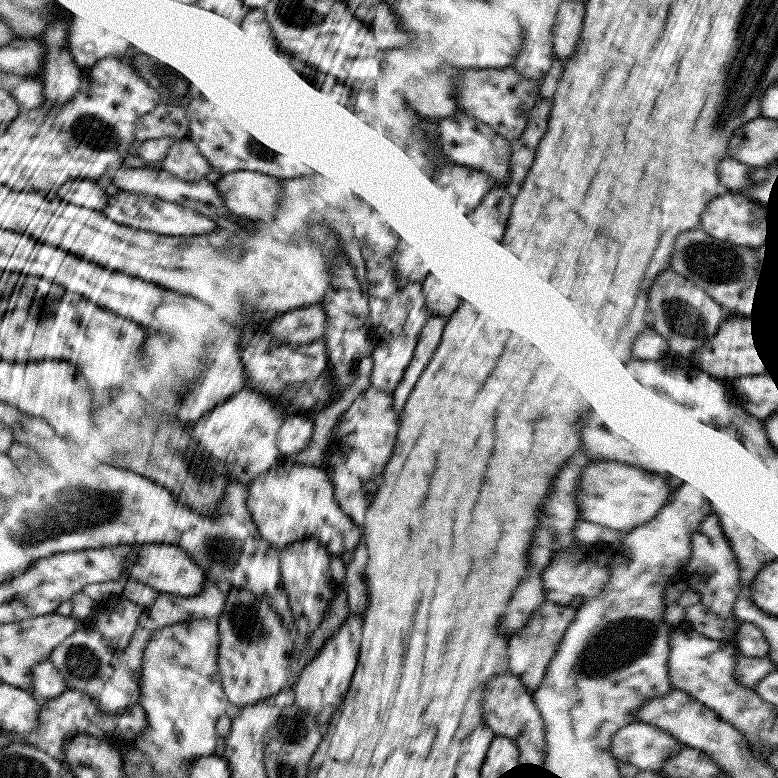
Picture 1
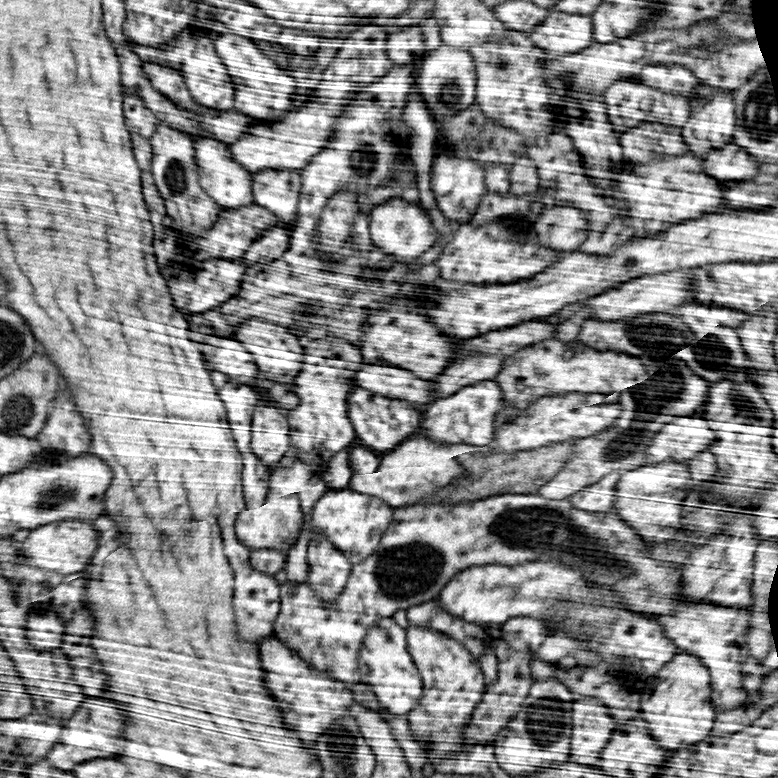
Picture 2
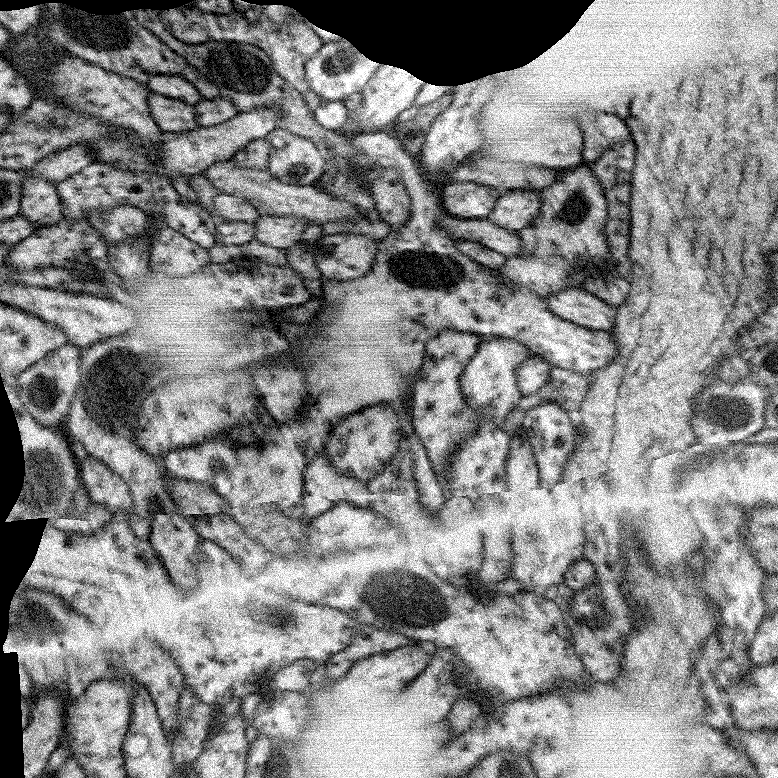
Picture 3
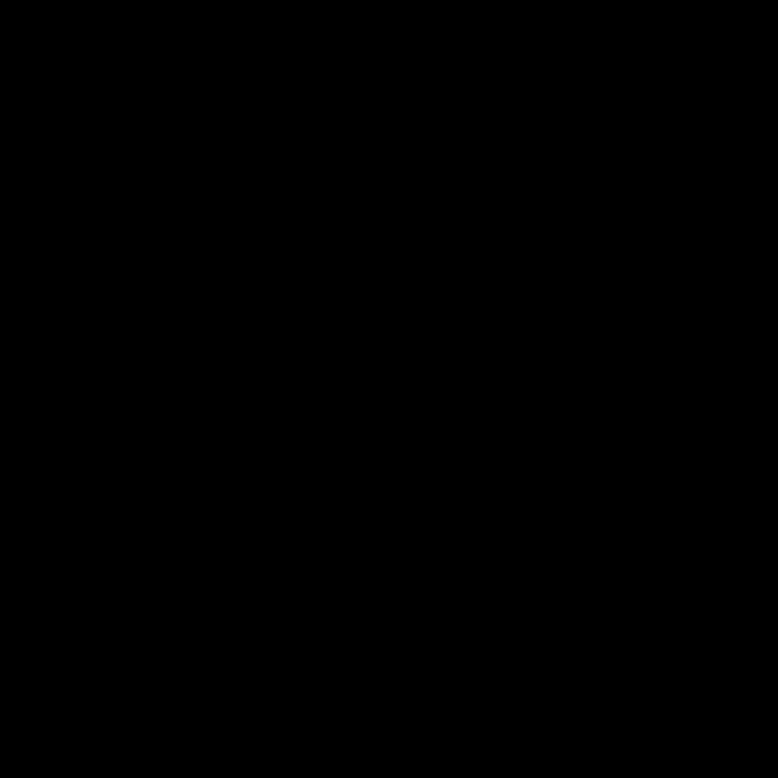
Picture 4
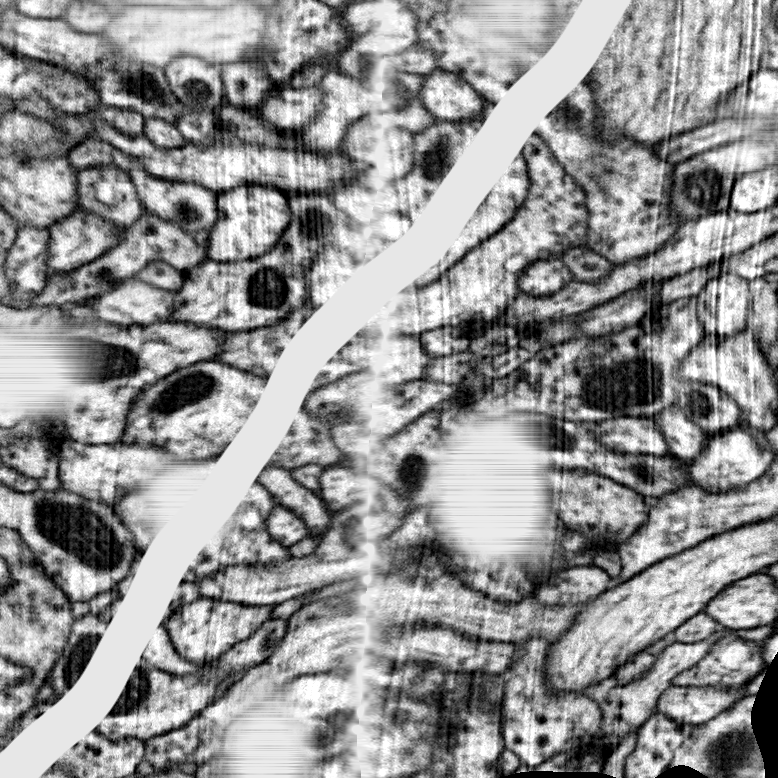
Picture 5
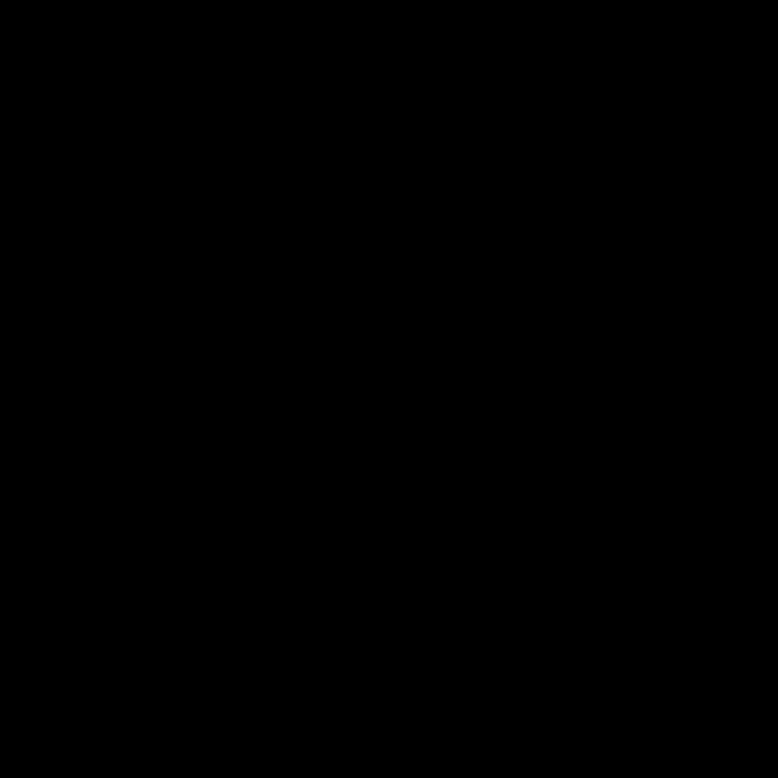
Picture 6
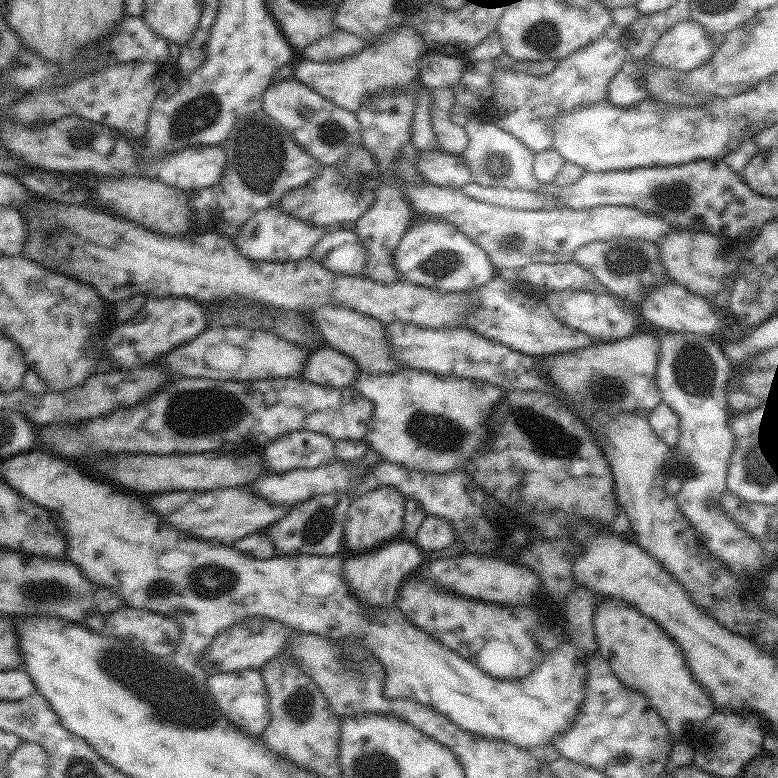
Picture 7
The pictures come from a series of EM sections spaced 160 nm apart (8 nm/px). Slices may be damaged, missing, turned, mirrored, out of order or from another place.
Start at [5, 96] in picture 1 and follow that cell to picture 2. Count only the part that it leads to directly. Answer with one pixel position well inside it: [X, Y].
[653, 139]

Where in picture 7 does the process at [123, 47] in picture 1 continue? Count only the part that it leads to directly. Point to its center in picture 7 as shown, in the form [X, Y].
[685, 46]

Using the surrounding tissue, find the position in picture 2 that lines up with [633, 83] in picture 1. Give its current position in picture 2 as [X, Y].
[65, 164]

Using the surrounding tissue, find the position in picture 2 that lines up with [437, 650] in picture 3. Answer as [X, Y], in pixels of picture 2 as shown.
[394, 633]

